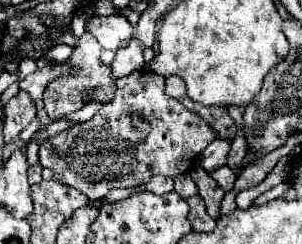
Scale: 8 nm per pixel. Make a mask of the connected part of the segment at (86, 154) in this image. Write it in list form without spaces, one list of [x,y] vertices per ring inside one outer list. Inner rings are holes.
[[[148,69],[120,77],[116,81],[116,97],[90,121],[78,123],[40,145],[40,165],[52,169],[58,181],[78,189],[90,199],[106,197],[118,187],[148,183],[154,175],[178,177],[190,171],[196,157],[216,135],[202,117],[164,93],[164,81],[162,75]],[[130,111],[142,111],[150,119],[150,135],[138,135],[134,131]]]

